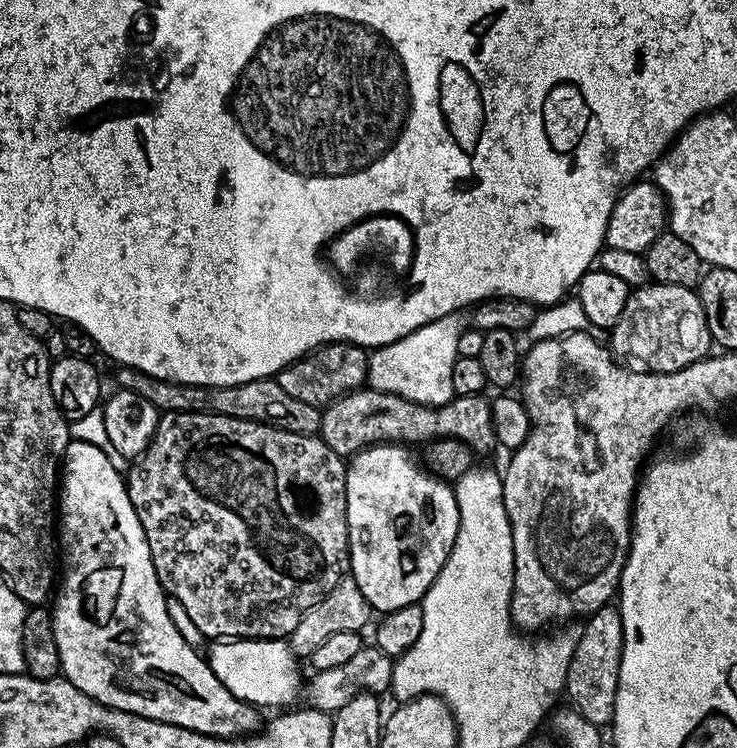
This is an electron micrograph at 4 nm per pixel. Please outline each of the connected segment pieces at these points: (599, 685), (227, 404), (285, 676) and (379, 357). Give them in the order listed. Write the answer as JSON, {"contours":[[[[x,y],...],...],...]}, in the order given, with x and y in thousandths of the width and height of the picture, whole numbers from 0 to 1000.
{"contours":[[[[821,810],[805,818],[791,830],[792,840],[786,841],[787,852],[782,860],[779,874],[773,880],[773,890],[768,901],[768,930],[772,930],[775,945],[795,965],[810,971],[825,971],[830,967],[836,924],[841,910],[841,886],[847,868],[847,844],[841,814],[836,810]]],[[[167,489],[156,493],[159,515],[176,519],[198,537],[204,537],[217,552],[225,551],[284,551],[312,559],[328,559],[351,567],[365,567],[377,575],[393,575],[399,580],[427,583],[434,576],[436,547],[421,537],[388,527],[372,505],[328,511],[318,516],[274,516],[273,513],[236,513],[232,508],[216,508],[199,503],[195,497],[183,497],[180,492]]],[[[304,853],[297,858],[289,860],[284,872],[280,872],[282,888],[290,896],[290,901],[307,917],[307,922],[312,922],[312,928],[318,928],[318,933],[332,936],[335,941],[357,944],[364,947],[374,947],[369,949],[380,949],[387,944],[396,944],[402,936],[402,929],[408,929],[410,909],[407,914],[407,893],[404,878],[398,872],[389,854],[381,853],[377,856],[328,856],[324,853]]],[[[628,421],[601,422],[517,465],[503,467],[499,477],[498,517],[551,532],[563,540],[597,545],[619,528],[616,484],[621,476],[621,452],[628,447]]]]}

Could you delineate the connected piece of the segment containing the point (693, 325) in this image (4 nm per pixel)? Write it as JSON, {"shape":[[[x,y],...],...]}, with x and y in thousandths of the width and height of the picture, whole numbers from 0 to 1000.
{"shape":[[[889,377],[853,389],[849,414],[844,414],[844,425],[828,440],[828,449],[828,465],[837,477],[870,481],[882,497],[919,497],[957,480],[969,465],[948,389],[943,384]]]}

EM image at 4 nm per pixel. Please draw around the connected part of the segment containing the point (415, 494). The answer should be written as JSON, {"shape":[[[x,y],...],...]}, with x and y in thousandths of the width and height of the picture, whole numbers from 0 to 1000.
{"shape":[[[506,594],[502,599],[490,599],[482,610],[469,620],[469,693],[472,694],[472,753],[475,767],[486,778],[486,789],[497,799],[497,805],[512,820],[533,818],[545,810],[570,807],[574,803],[578,789],[589,778],[589,773],[600,762],[605,746],[612,741],[613,731],[621,714],[624,689],[621,687],[621,671],[615,648],[605,642],[596,642],[585,631],[577,628],[569,619],[564,620],[554,611],[555,600],[547,594]]]}

